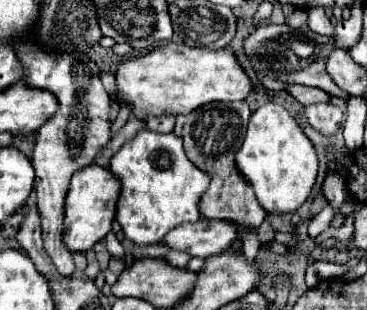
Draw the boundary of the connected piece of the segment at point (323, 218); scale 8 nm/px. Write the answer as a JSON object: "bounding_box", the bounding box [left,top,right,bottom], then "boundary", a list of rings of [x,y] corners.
{"bounding_box":[310,206,334,238],"boundary":[[[326,206],[320,214],[316,214],[314,218],[312,218],[312,226],[310,226],[310,236],[314,238],[318,232],[322,232],[322,230],[326,230],[328,226],[330,226],[330,222],[332,222],[332,218],[334,218],[334,212],[332,212],[332,208],[330,206]]]}

